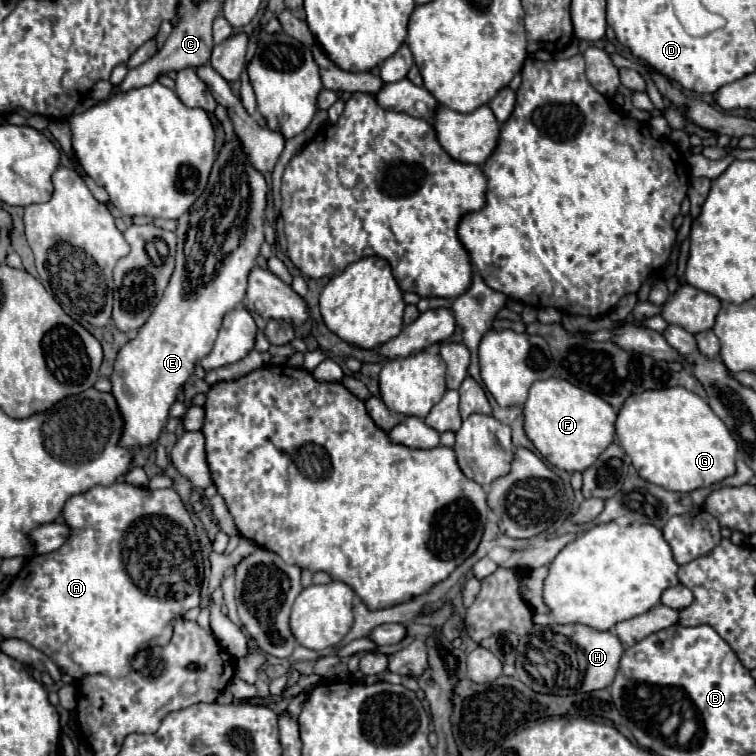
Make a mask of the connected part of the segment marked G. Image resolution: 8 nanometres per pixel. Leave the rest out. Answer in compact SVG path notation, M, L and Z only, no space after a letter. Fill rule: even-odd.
M683 386L629 396L617 414L615 436L641 478L675 492L707 488L735 472L737 442L731 432L703 398Z

